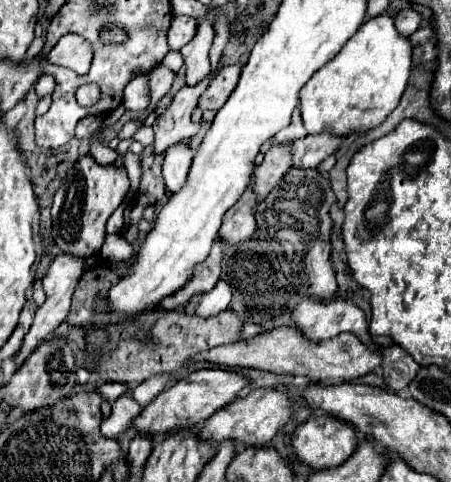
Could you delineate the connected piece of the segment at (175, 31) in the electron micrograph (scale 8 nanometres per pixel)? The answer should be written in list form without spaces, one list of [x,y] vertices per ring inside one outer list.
[[[175,16],[167,34],[167,42],[171,50],[181,50],[195,36],[197,20],[191,16]]]

